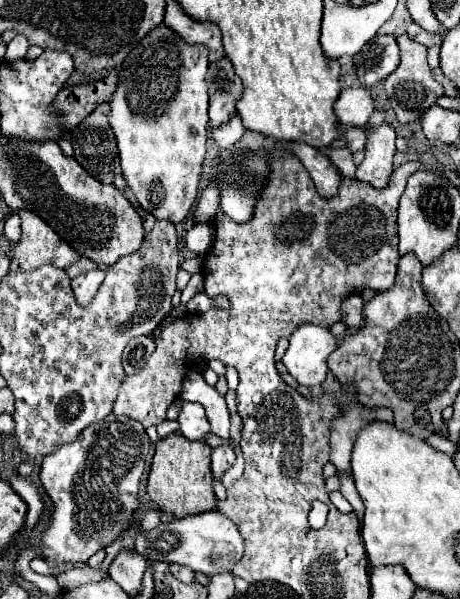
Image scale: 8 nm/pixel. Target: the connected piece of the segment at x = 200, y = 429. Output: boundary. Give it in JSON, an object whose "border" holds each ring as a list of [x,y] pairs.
{"border":[[[183,403],[177,421],[181,425],[179,431],[187,439],[205,439],[205,435],[209,433],[209,421],[205,417],[205,409],[199,403]]]}

